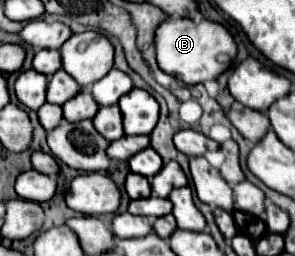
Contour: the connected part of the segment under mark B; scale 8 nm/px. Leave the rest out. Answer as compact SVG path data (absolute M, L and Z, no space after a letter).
M167 17L157 29L155 29L155 51L157 51L157 63L159 67L187 83L187 85L197 85L203 83L207 79L217 79L227 65L217 61L219 53L227 53L227 55L235 55L235 41L231 37L231 33L213 21L201 19L201 21L193 21L187 17Z

